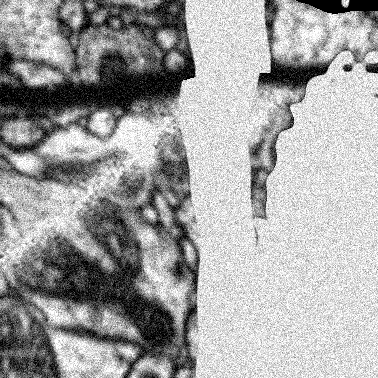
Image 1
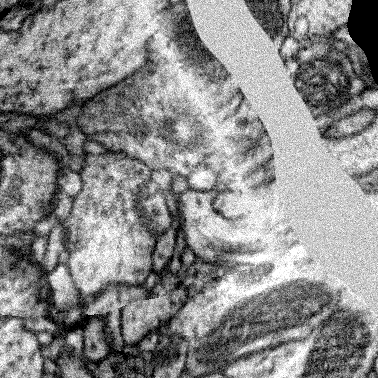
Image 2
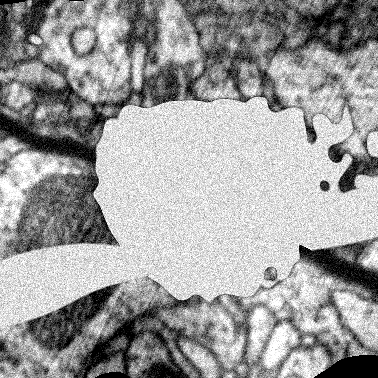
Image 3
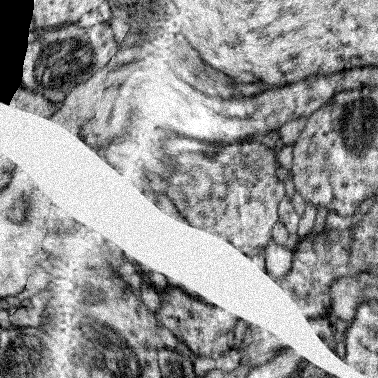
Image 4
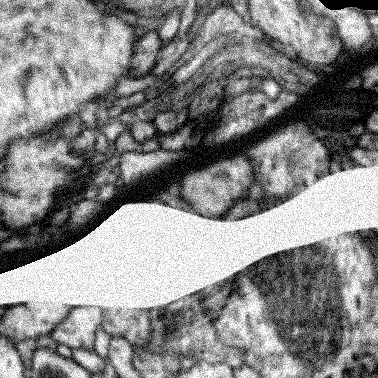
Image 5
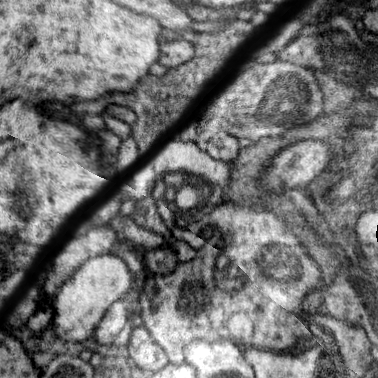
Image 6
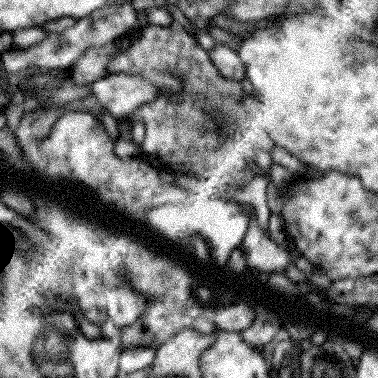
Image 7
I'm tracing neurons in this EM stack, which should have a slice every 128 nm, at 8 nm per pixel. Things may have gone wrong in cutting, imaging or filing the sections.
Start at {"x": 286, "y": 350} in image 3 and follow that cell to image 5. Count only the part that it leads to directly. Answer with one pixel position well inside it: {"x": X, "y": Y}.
{"x": 91, "y": 362}

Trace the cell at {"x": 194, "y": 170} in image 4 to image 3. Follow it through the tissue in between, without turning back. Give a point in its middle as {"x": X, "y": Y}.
{"x": 372, "y": 323}

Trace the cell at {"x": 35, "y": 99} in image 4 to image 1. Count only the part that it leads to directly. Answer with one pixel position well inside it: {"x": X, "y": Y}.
{"x": 22, "y": 134}

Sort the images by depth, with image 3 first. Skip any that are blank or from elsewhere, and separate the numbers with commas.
3, 5, 7, 6, 1, 2, 4

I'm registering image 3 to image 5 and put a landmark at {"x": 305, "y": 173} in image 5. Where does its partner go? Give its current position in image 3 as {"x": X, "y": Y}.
{"x": 33, "y": 173}

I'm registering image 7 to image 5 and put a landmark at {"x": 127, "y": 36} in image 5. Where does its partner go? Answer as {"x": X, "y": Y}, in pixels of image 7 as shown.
{"x": 261, "y": 62}

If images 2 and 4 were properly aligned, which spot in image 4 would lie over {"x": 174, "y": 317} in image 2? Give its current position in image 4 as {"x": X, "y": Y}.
{"x": 181, "y": 343}

